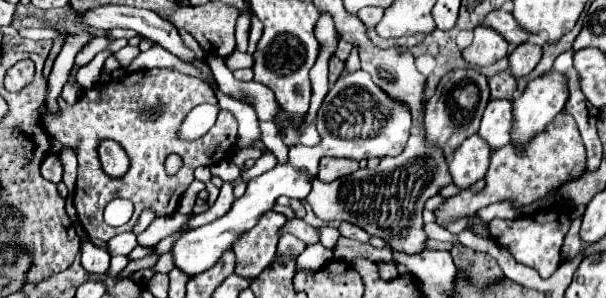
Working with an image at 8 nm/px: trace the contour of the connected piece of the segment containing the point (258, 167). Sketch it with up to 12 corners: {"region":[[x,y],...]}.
{"region":[[266,152],[256,160],[252,168],[242,172],[248,182],[278,164],[272,152]]}

